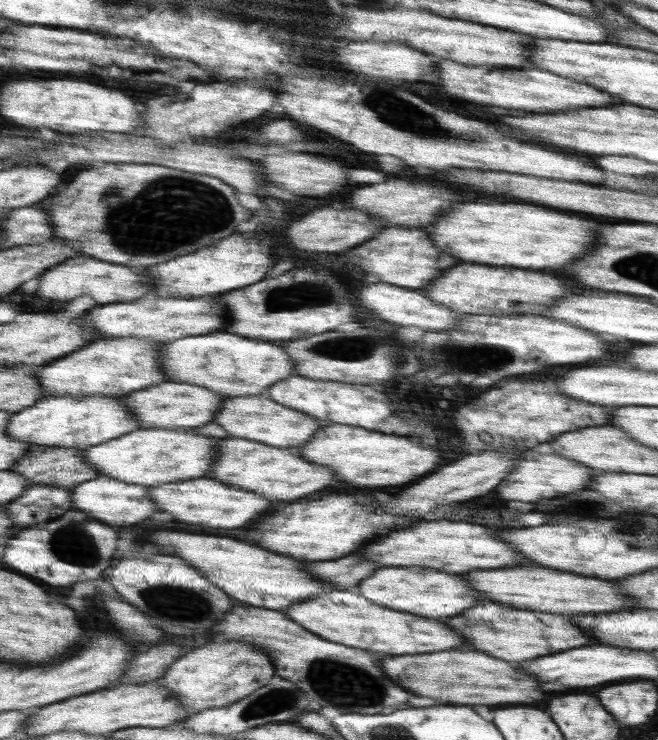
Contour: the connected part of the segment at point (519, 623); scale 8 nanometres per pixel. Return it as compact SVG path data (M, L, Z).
M496 602L476 606L464 612L464 616L448 618L448 624L452 624L452 628L456 628L458 632L464 632L466 640L476 650L488 652L492 656L500 656L502 660L516 660L516 662L532 660L532 658L544 656L546 652L554 654L554 652L594 644L594 638L588 636L574 620L566 616L530 612L530 616L524 618L524 610L506 606L506 604L496 604Z

